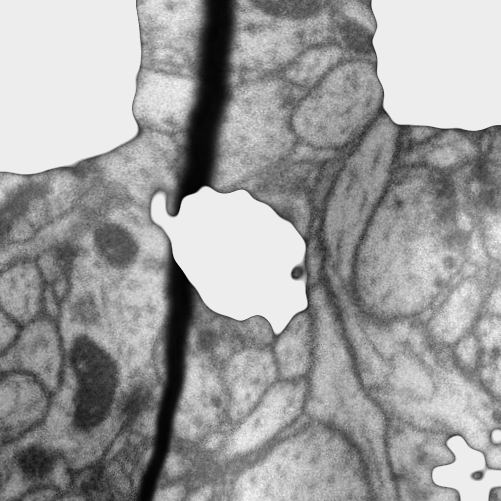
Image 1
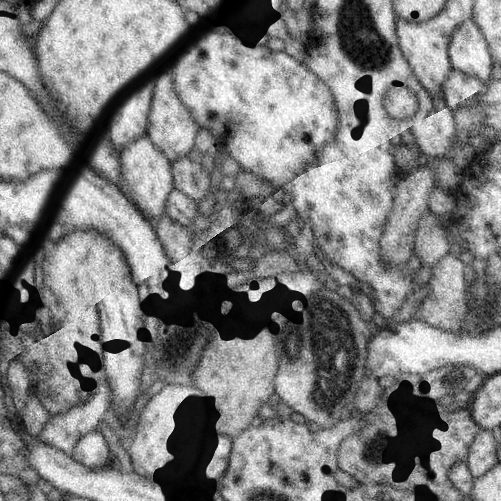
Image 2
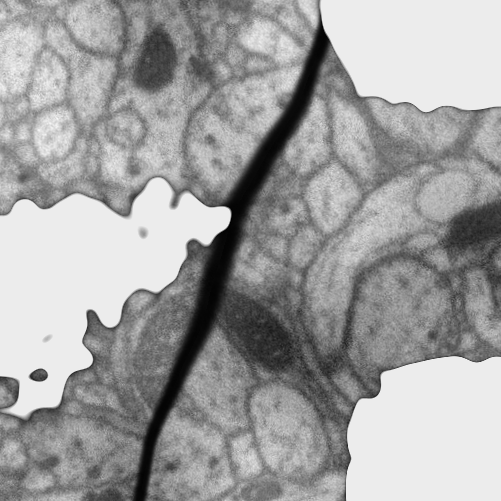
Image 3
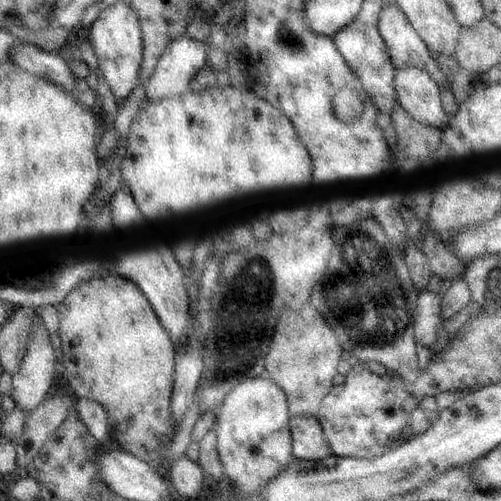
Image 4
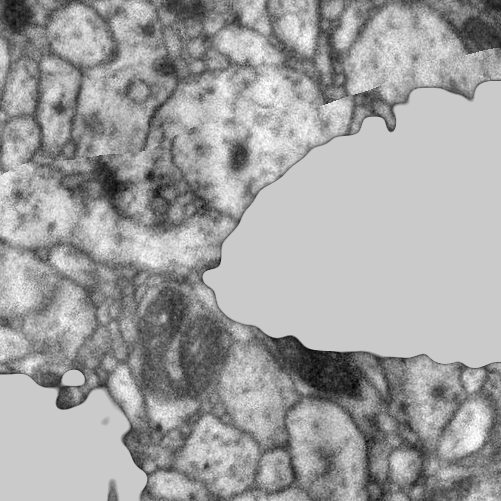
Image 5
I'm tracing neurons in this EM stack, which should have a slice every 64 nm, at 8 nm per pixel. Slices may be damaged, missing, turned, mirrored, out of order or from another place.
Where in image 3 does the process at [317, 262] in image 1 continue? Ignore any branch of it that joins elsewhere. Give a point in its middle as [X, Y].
[303, 248]

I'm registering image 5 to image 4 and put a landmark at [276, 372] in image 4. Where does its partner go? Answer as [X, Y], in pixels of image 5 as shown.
[284, 391]

